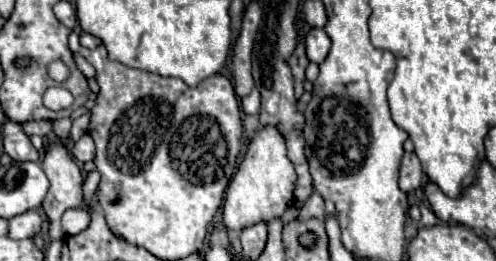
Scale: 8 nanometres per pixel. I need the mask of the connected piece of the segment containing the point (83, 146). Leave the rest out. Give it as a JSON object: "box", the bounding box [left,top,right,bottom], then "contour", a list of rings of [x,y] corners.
{"box":[72,134,94,162],"contour":[[[84,134],[72,148],[72,156],[80,162],[88,162],[94,160],[94,140],[90,134]]]}

